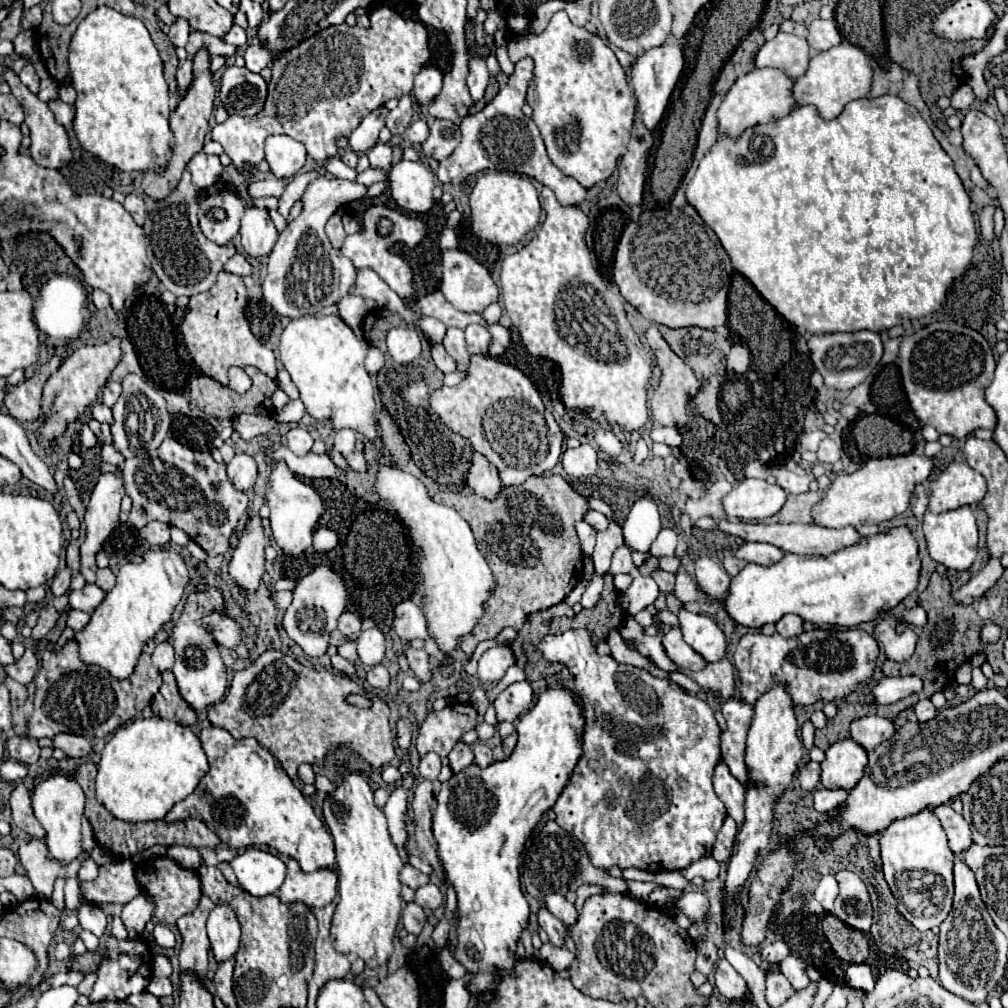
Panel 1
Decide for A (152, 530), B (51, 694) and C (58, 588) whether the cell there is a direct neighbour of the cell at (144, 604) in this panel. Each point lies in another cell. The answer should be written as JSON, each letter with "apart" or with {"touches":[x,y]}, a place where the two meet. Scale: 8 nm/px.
{"A":{"touches":[158,546]},"B":{"touches":[103,667]},"C":"apart"}

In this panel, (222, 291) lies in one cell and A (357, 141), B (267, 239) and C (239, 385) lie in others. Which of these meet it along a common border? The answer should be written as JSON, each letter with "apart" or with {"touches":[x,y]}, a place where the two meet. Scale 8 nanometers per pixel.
{"A":"apart","B":"apart","C":{"touches":[231,367]}}

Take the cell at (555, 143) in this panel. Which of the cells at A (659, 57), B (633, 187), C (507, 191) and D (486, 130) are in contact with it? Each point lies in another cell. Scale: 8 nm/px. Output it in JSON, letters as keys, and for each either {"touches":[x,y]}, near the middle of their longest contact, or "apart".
{"A":{"touches":[632,90]},"B":{"touches":[628,142]},"C":"apart","D":{"touches":[552,161]}}

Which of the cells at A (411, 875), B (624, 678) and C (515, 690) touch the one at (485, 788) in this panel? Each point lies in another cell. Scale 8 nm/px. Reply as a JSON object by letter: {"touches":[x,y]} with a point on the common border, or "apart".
{"A":"apart","B":{"touches":[581,746]},"C":{"touches":[526,712]}}

